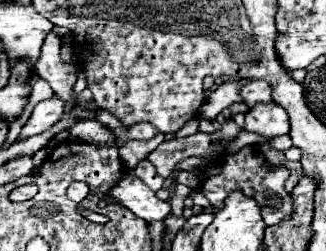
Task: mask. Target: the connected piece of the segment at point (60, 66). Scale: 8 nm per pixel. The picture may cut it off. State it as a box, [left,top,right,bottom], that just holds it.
[35,31,77,105]

